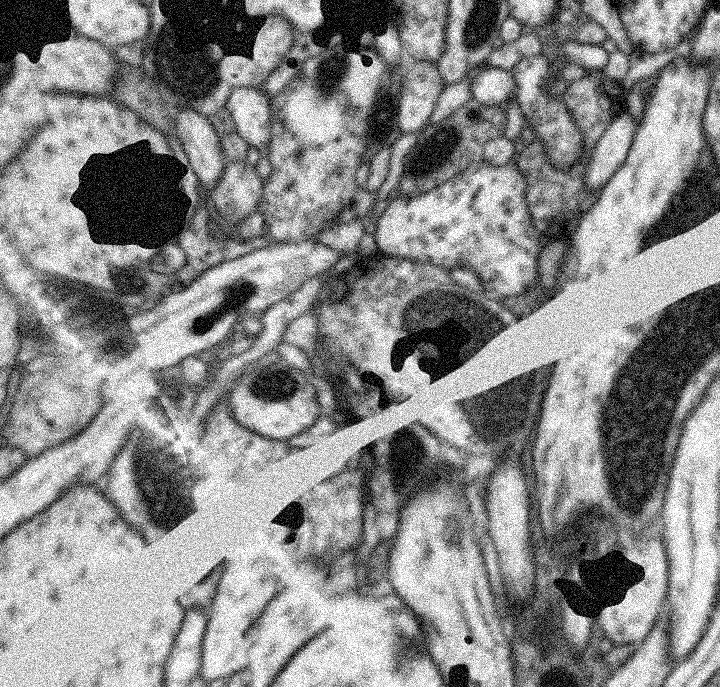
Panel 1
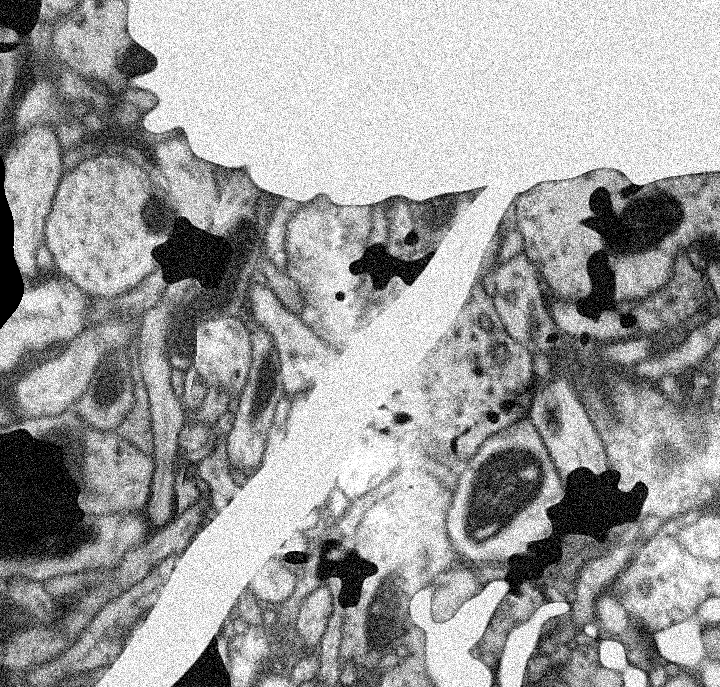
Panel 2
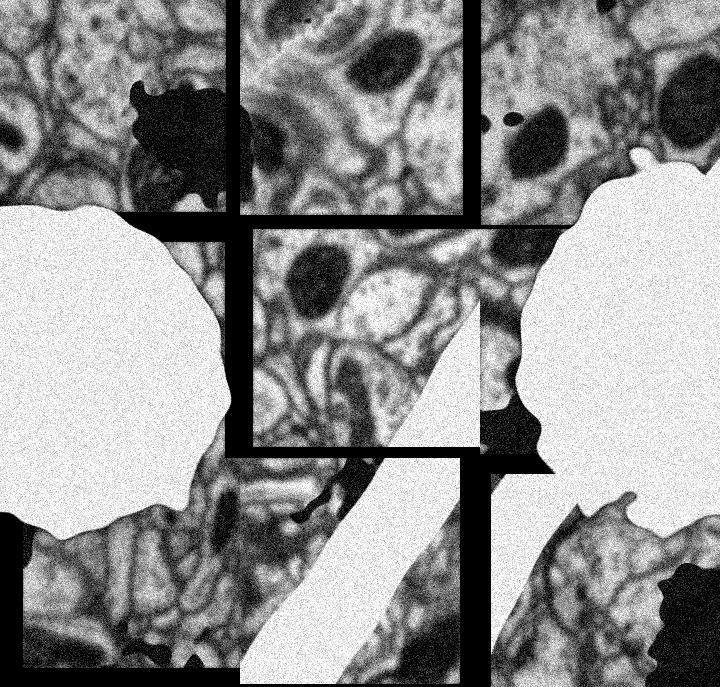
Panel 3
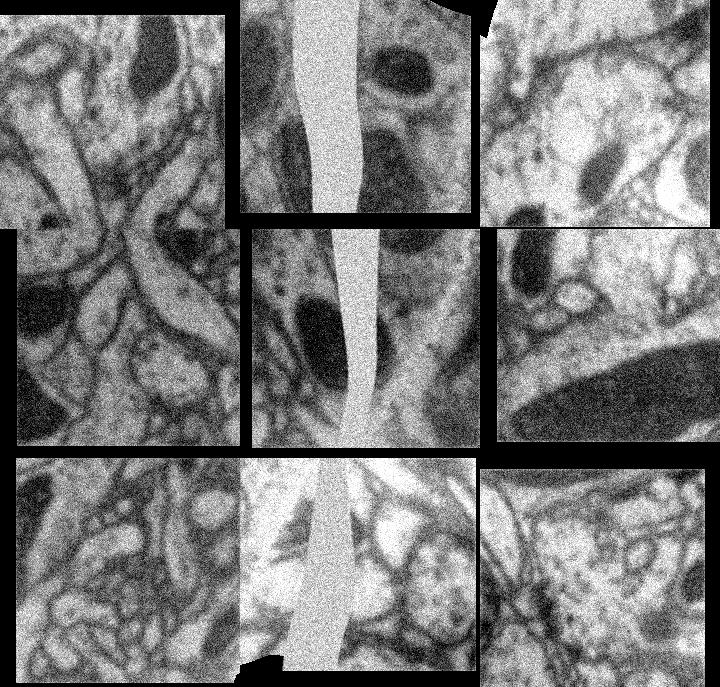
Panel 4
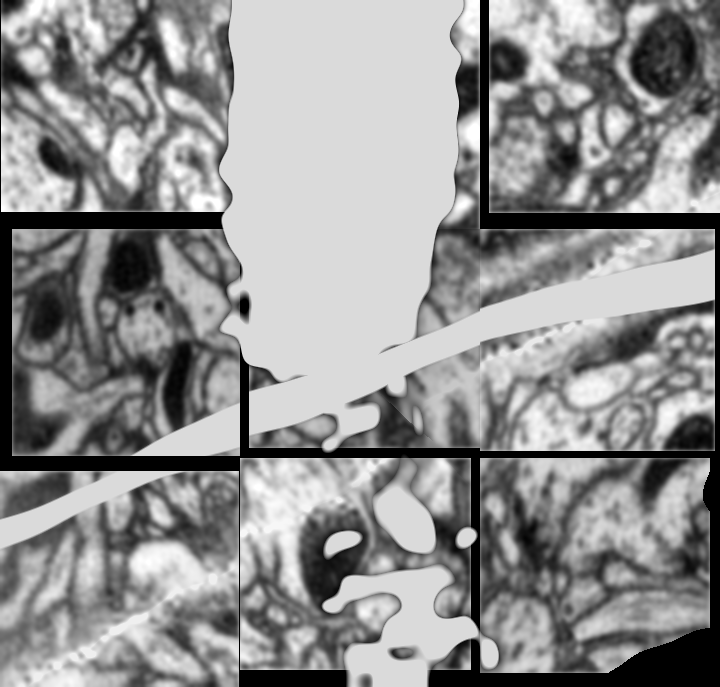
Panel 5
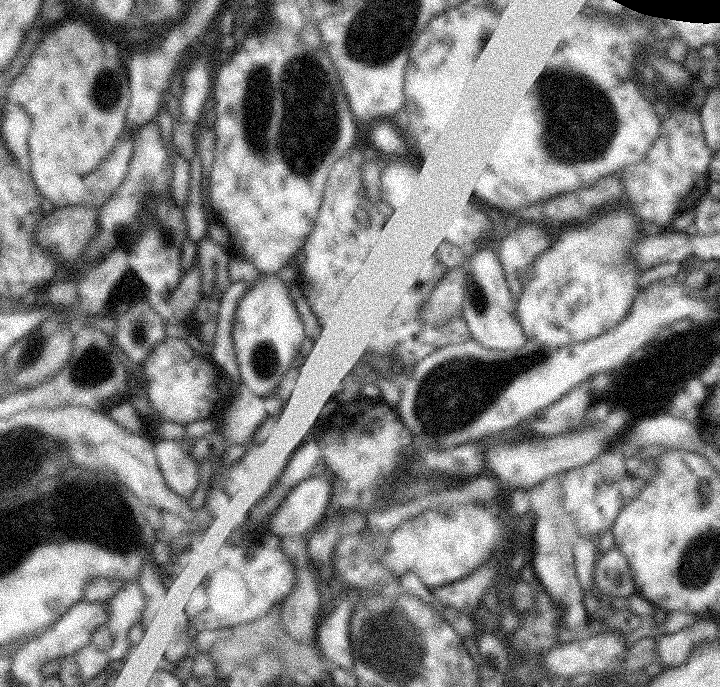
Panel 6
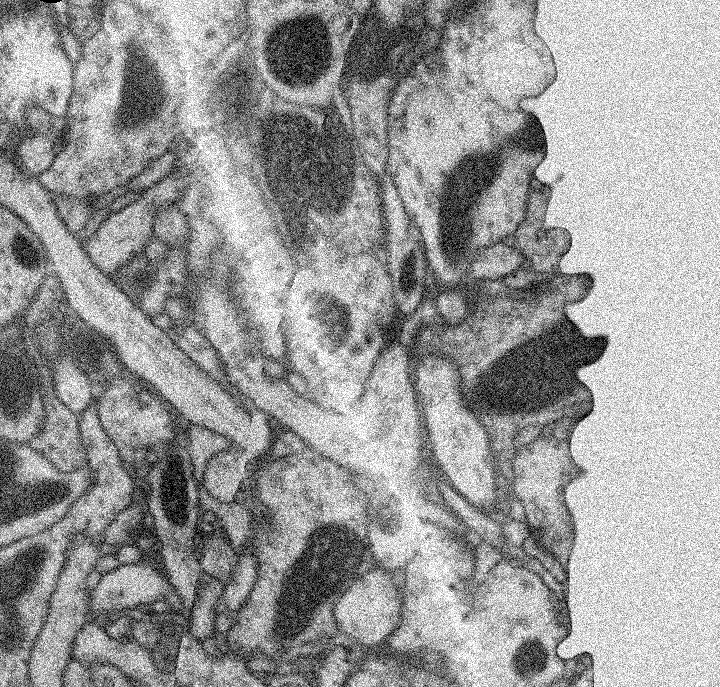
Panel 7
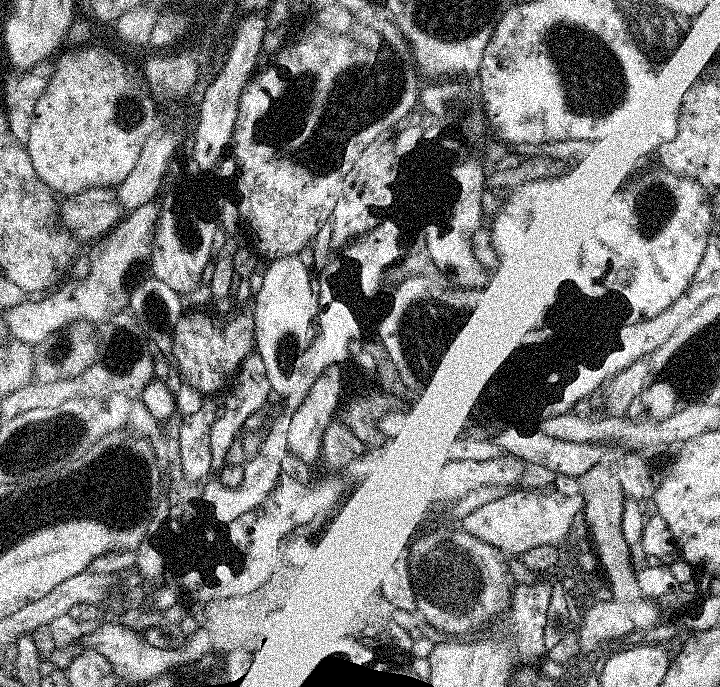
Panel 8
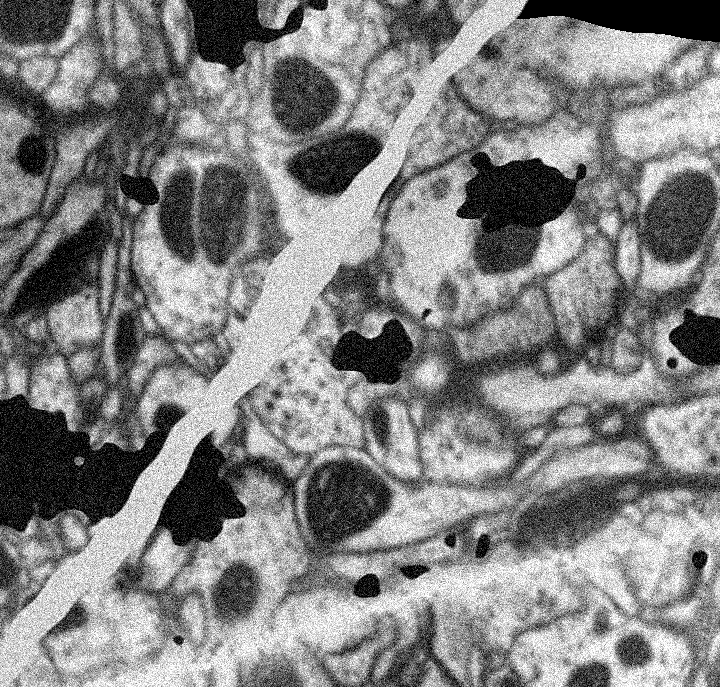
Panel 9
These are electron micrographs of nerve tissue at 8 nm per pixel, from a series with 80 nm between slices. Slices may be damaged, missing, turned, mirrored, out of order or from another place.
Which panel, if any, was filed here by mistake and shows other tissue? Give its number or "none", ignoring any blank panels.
1

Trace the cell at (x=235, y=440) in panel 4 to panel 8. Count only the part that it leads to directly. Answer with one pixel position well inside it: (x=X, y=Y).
(x=286, y=322)

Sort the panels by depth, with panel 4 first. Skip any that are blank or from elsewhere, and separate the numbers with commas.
4, 7, 5, 2, 3, 9, 6, 8

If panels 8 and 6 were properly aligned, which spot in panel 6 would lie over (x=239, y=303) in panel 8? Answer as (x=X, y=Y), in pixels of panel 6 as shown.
(x=215, y=304)

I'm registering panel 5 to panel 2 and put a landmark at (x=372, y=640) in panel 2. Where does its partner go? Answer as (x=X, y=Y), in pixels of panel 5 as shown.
(x=317, y=585)

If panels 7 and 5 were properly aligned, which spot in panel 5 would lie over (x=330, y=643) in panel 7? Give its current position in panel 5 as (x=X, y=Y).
(x=345, y=630)

